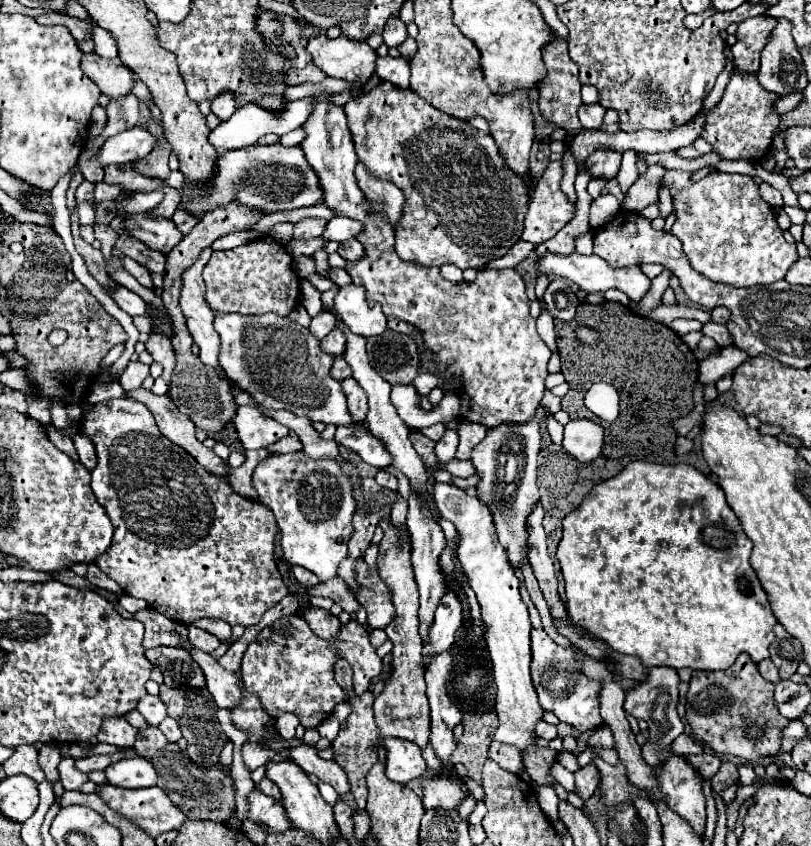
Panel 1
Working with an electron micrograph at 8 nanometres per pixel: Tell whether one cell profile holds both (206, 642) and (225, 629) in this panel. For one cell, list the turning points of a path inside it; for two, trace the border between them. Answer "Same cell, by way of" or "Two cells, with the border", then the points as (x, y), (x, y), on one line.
Two cells, with the border (190, 625), (194, 626), (195, 628), (200, 628), (201, 630), (206, 630), (207, 632), (210, 632), (213, 636), (216, 636), (220, 641)

